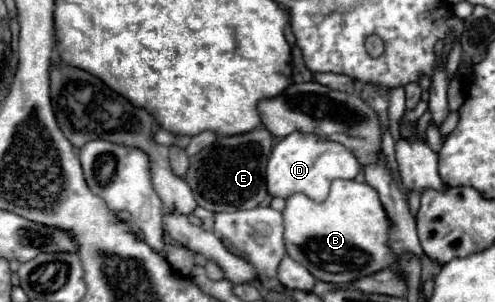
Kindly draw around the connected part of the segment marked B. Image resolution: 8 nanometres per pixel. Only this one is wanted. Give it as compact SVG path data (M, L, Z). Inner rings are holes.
M337 179L331 183L331 193L323 203L317 203L303 193L291 195L285 203L287 255L307 267L315 279L333 285L349 285L349 281L359 281L361 277L369 277L397 263L397 257L389 247L393 221L371 185Z

